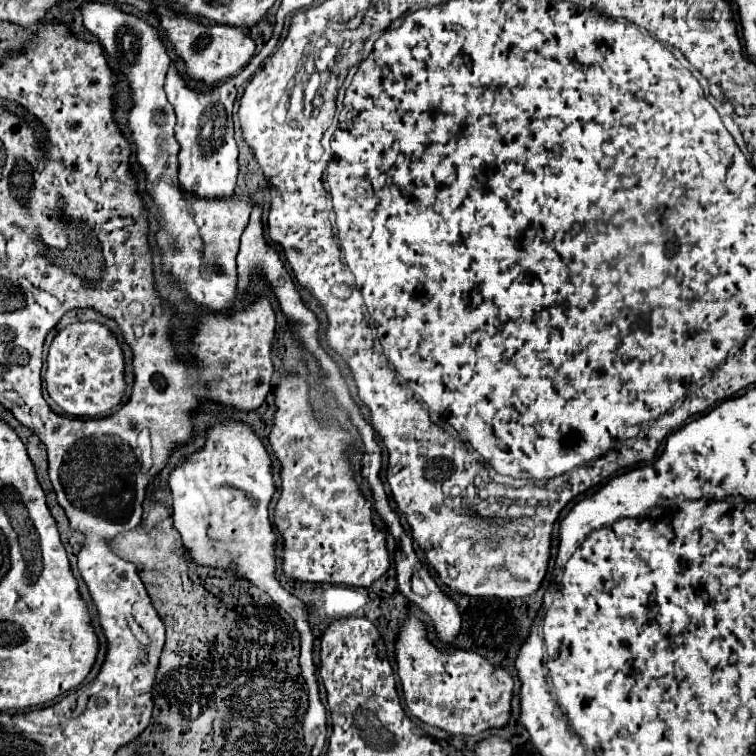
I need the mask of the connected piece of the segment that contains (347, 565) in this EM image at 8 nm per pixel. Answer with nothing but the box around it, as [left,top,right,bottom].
[270,365,388,587]

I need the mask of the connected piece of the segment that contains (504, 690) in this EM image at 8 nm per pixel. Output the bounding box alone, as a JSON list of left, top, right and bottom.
[396,619,512,735]

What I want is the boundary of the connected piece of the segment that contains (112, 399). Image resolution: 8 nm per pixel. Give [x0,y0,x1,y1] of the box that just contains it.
[46,323,124,417]

